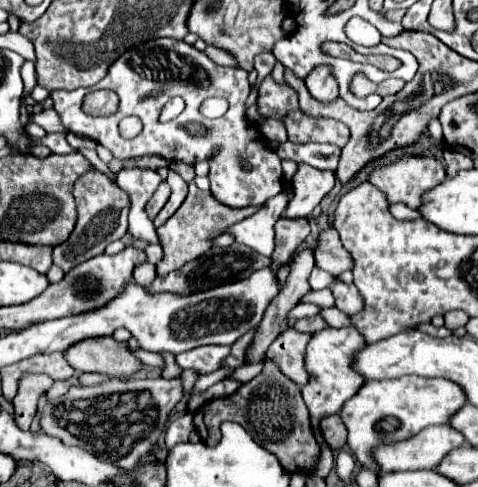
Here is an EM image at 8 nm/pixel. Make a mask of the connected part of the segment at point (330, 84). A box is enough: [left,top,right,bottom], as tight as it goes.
[306,66,338,102]

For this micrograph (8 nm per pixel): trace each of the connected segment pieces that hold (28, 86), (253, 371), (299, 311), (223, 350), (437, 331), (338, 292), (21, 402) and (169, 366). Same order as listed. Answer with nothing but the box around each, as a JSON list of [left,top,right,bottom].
[[22,62,36,106],[228,364,259,383],[290,302,320,318],[176,346,230,374],[416,324,452,338],[332,280,362,316],[14,374,54,430],[161,353,182,380]]

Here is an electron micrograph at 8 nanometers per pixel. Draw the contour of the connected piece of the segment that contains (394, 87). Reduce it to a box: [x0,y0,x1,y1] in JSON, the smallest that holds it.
[376,78,406,96]

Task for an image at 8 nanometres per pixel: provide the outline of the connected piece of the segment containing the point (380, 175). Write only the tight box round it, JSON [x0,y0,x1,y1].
[370,156,446,210]

